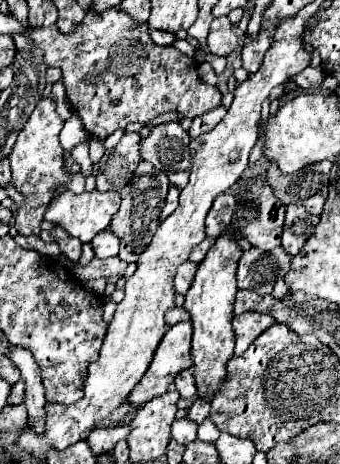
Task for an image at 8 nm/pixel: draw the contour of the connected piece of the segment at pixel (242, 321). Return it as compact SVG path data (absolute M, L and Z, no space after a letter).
M242 313L242 315L234 317L232 319L232 327L234 327L234 335L236 335L234 355L236 357L244 355L244 351L252 345L252 341L274 323L276 321L264 313Z

